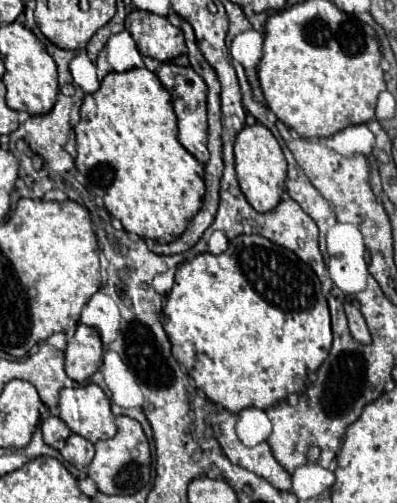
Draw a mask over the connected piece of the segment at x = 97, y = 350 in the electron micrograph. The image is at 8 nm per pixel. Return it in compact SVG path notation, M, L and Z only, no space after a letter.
M79 323L65 349L65 373L77 383L85 383L101 367L101 363L103 347L99 333Z

